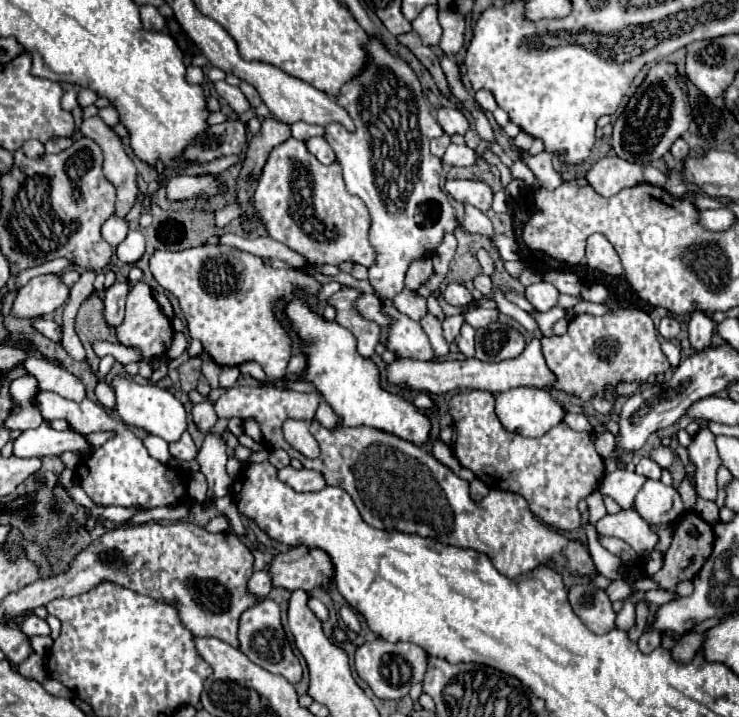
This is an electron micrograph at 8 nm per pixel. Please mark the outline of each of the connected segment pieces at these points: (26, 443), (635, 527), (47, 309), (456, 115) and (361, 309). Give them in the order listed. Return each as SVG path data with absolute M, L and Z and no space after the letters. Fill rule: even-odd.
M42 423L36 429L26 429L14 439L14 455L16 457L46 457L46 455L62 455L64 451L72 451L78 455L90 455L90 447L82 435L72 431L54 431L50 425Z
M622 509L616 515L606 515L594 527L600 535L624 539L640 557L650 555L660 541L658 533L648 523L642 523L634 509Z
M40 275L30 279L14 299L12 315L20 319L32 319L56 311L68 301L70 287L62 283L60 275Z
M442 107L436 113L436 119L440 123L440 127L444 129L444 133L454 135L454 133L466 133L468 129L468 119L454 107Z
M360 293L354 301L354 311L372 323L378 323L380 327L386 327L386 323L390 323L390 319L386 319L386 315L378 311L378 299L372 293Z

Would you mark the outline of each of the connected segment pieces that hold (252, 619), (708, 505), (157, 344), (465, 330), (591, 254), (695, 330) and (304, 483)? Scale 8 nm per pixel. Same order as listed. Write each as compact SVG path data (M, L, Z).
M262 599L254 607L246 609L240 615L240 621L238 621L238 643L240 643L238 649L252 663L256 663L258 667L262 667L262 669L266 669L270 673L286 677L292 685L296 685L302 679L300 661L294 657L292 647L286 641L286 635L284 635L284 629L282 629L282 621L280 621L280 607L278 607L276 601Z
M698 497L694 511L696 511L706 523L710 523L710 525L714 525L714 523L718 521L718 507L716 507L714 501L708 501L708 499Z
M138 281L130 293L128 293L128 301L126 301L126 317L122 321L122 325L116 327L116 337L122 345L128 345L128 347L138 347L142 349L144 353L144 361L140 361L140 377L142 379L150 379L152 375L152 369L148 365L150 359L154 357L160 357L172 343L172 337L174 337L174 329L172 329L172 323L166 319L166 315L160 311L156 299L152 297L152 291L146 283Z
M464 323L460 329L458 347L466 357L474 357L474 327L470 327L468 323Z
M598 233L590 235L586 241L586 265L608 275L622 275L622 263L618 259L618 253L610 245L610 241Z
M696 311L692 317L690 317L690 323L688 323L688 339L690 339L690 345L696 353L708 349L712 345L712 333L714 333L714 323L712 319L702 313L702 311Z
M284 467L278 471L278 477L288 483L294 491L320 491L326 487L326 481L320 471L314 469L294 469L294 467Z

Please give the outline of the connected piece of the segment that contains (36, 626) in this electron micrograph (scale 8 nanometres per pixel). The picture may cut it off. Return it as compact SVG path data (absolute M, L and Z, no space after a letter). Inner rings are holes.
M30 615L22 625L20 625L22 633L28 635L28 637L34 637L34 635L50 635L50 627L44 619L36 617L36 615Z

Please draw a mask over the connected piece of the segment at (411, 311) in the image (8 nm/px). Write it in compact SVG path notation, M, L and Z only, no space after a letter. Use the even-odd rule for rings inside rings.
M404 289L398 297L394 297L394 305L414 321L420 321L426 315L426 299L410 289Z

